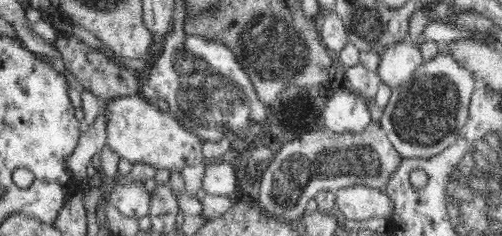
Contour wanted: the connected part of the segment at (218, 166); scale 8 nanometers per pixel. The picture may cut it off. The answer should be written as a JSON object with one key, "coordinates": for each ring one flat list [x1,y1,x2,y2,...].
{"coordinates":[[238,157,232,163,215,163,205,168,203,178,203,189,206,194,220,195,226,198,236,199,237,197,237,176,234,167]]}

